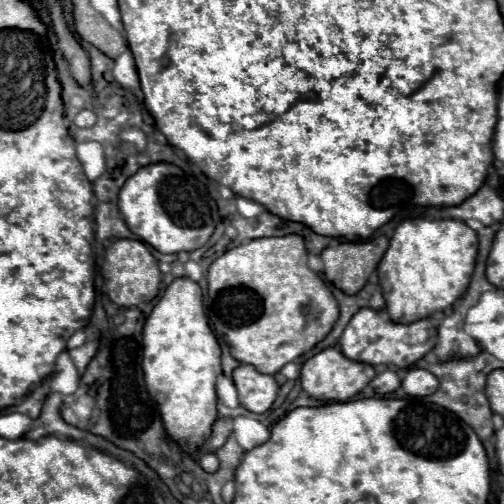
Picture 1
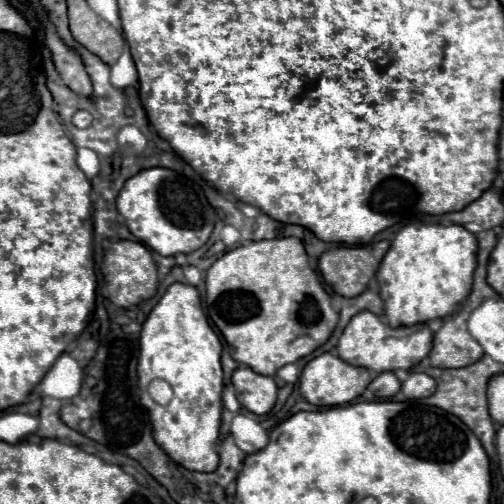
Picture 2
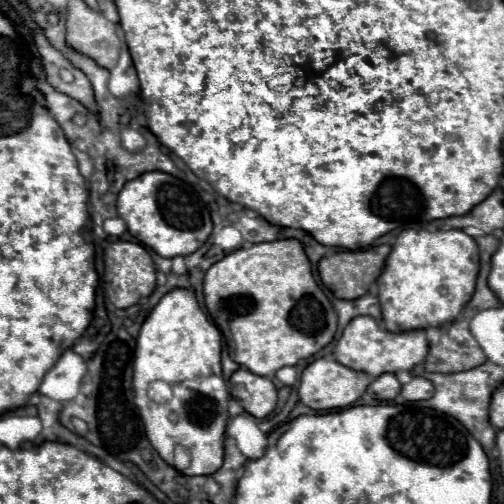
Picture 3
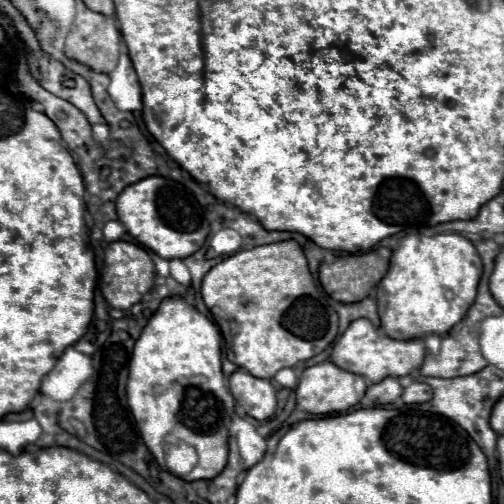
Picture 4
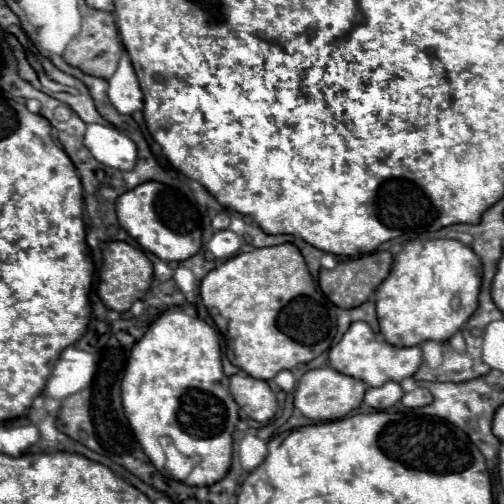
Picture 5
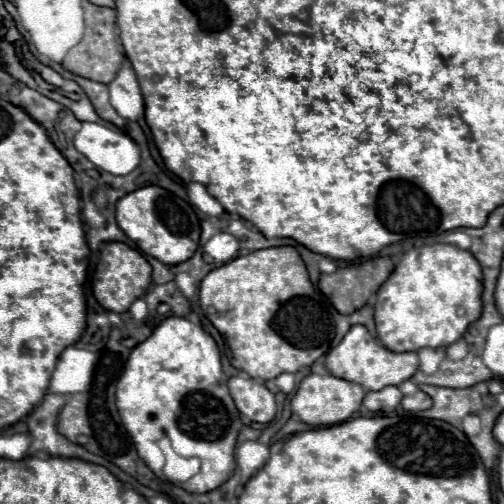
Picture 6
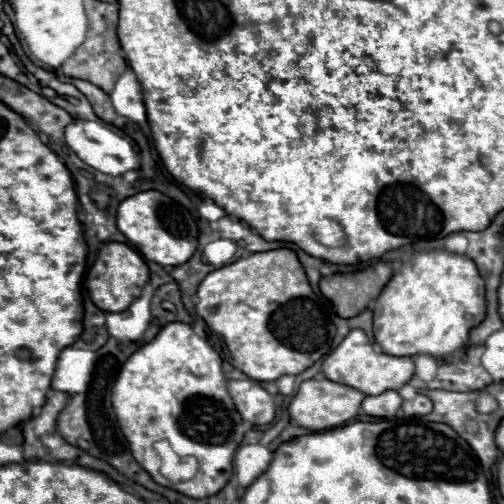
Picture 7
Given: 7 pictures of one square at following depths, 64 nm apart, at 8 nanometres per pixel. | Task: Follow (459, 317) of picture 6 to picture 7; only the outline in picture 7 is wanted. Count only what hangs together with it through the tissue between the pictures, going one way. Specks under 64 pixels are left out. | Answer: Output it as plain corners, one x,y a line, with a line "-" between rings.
446,250
416,252
408,262
402,264
390,282
384,286
374,304
374,336
380,348
392,356
416,356
430,354
438,360
446,360
448,354
458,352
466,346
468,334
486,316
484,280
478,274
476,264
464,254
452,254

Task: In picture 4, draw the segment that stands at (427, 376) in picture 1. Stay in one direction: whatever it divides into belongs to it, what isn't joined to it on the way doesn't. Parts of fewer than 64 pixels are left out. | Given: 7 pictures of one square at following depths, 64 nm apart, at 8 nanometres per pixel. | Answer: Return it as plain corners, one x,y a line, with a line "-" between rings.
412,382
408,388
404,388
402,400
406,404
428,402
428,400
432,400
432,388
428,384
424,384
424,382

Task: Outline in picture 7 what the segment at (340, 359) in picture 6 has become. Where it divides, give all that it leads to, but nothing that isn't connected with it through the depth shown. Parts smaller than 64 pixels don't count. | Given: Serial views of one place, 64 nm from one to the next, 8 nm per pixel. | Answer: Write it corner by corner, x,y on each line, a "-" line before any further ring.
356,328
340,342
340,346
334,352
328,354
328,358
322,364
322,372
326,374
326,378
330,378
334,382
348,384
348,386
364,392
366,396
376,396
386,390
402,388
414,374
414,358
390,356
390,354
382,352
374,342
368,340
364,330

